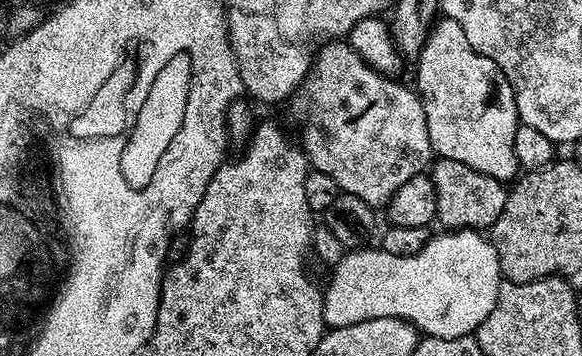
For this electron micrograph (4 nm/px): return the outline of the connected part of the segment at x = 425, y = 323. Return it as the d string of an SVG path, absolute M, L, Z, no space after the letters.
M453 230L434 233L429 243L411 256L391 256L391 252L380 248L353 248L345 253L338 266L332 267L329 287L324 287L323 316L329 328L343 328L347 324L359 324L363 320L401 318L416 326L422 335L431 338L465 340L470 337L487 312L495 308L499 288L503 281L499 268L499 256L492 241L476 230Z

